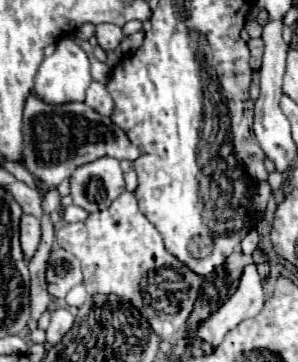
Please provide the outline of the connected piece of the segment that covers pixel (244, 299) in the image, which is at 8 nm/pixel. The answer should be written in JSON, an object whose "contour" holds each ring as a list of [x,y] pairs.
{"contour":[[[247,265],[233,297],[225,305],[221,305],[207,321],[203,321],[203,325],[199,325],[199,333],[195,333],[195,337],[211,345],[219,345],[227,331],[237,327],[241,321],[255,317],[261,309],[263,309],[263,285],[259,281],[251,281]]]}

